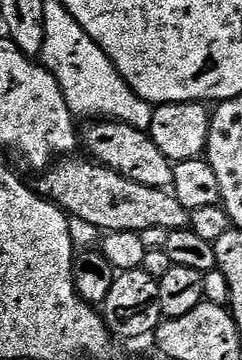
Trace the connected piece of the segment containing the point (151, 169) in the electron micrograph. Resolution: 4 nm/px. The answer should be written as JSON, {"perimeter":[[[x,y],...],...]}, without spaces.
{"perimeter":[[[98,119],[89,129],[83,132],[83,148],[86,148],[88,155],[92,157],[96,163],[103,164],[105,167],[115,170],[119,174],[123,174],[123,178],[131,178],[131,182],[139,182],[139,186],[151,186],[152,188],[163,188],[166,190],[173,187],[173,165],[174,161],[167,158],[167,154],[163,154],[163,150],[159,150],[159,146],[155,146],[155,142],[149,137],[148,131],[135,126],[127,126],[118,120]]]}

